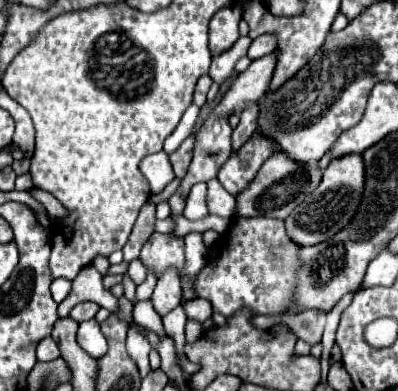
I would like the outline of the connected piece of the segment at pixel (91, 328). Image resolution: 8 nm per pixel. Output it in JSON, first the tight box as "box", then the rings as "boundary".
{"box":[77,320,107,358],"boundary":[[[85,320],[79,324],[79,332],[77,332],[77,342],[93,356],[93,358],[101,358],[107,352],[107,340],[99,330],[99,322],[97,320]]]}

